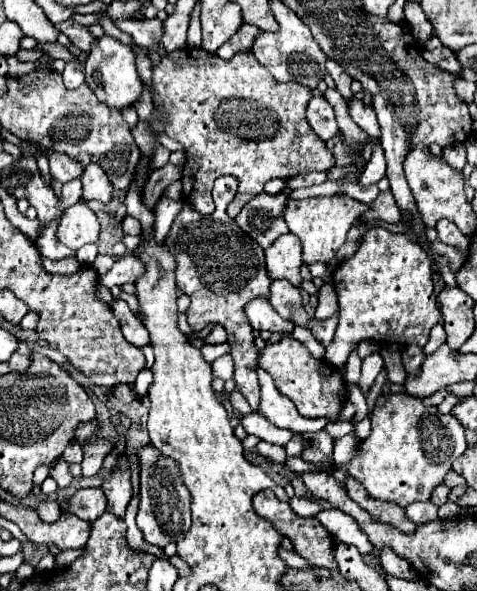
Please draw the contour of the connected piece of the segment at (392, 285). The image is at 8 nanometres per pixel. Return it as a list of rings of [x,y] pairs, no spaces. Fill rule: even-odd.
[[[378,226],[368,230],[358,252],[334,272],[334,286],[338,292],[340,324],[324,356],[334,366],[344,366],[356,344],[366,338],[398,342],[402,346],[424,346],[430,328],[440,320],[432,282],[432,258],[418,246],[412,234],[390,234]]]

